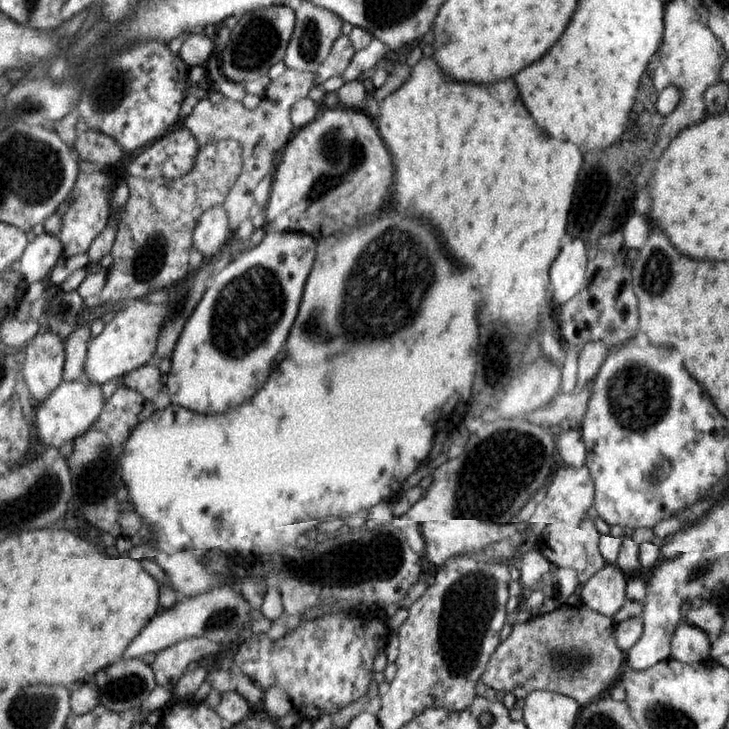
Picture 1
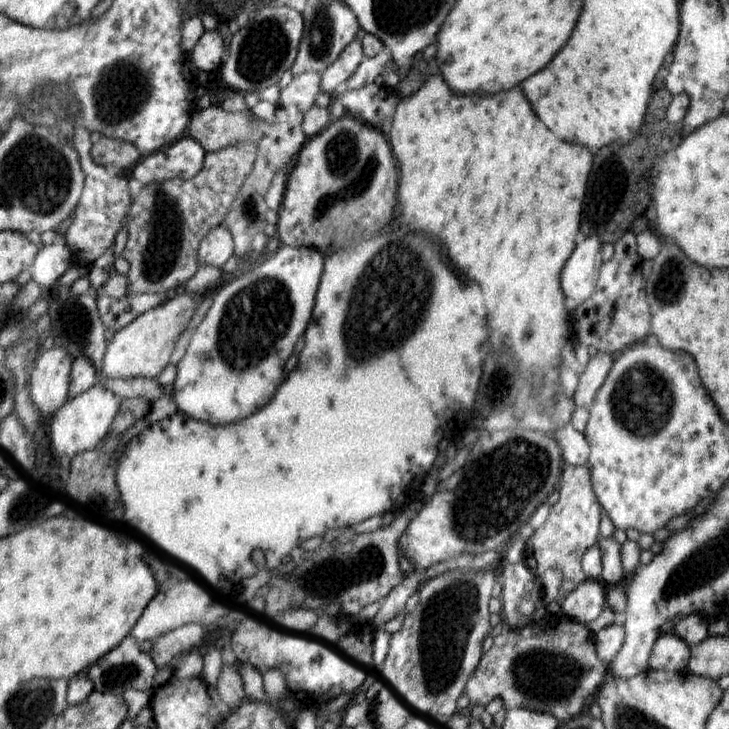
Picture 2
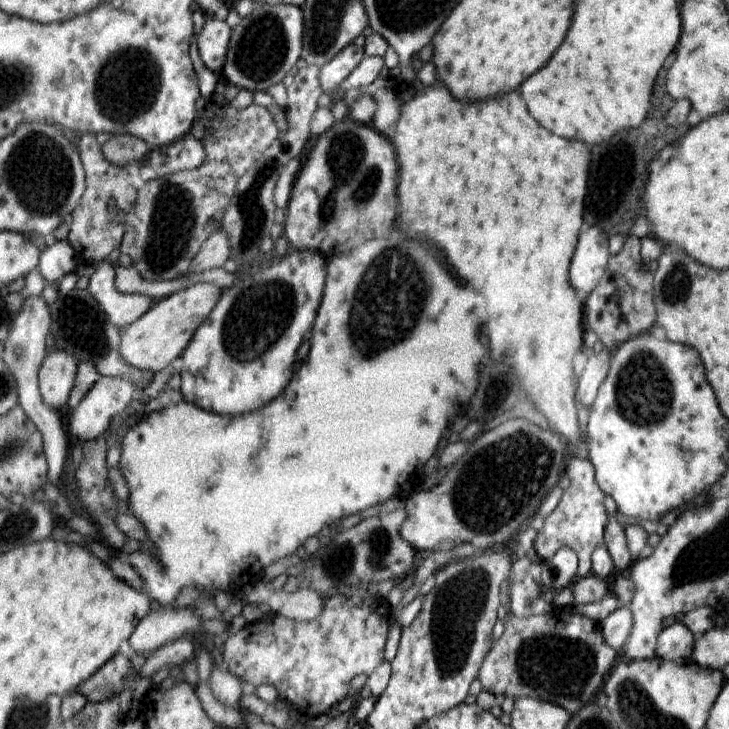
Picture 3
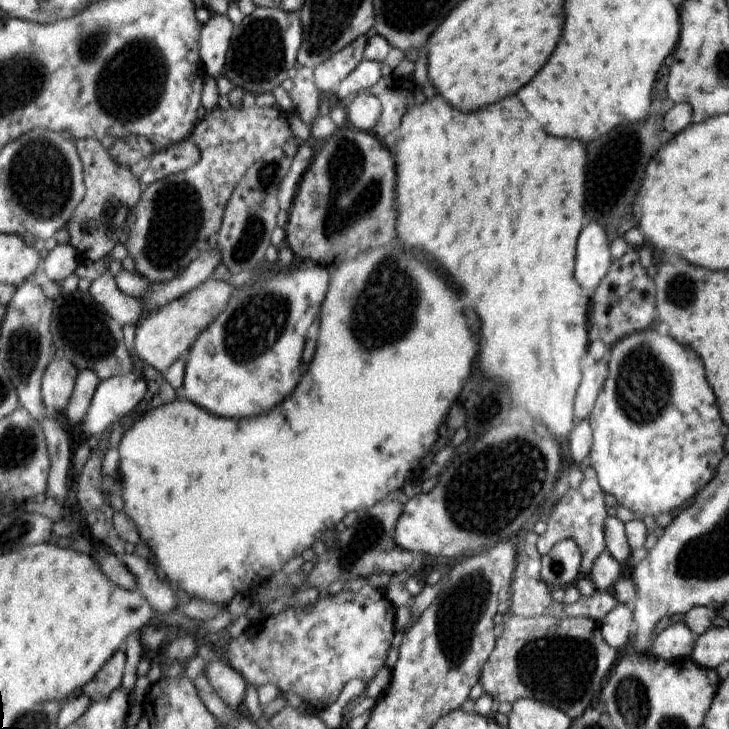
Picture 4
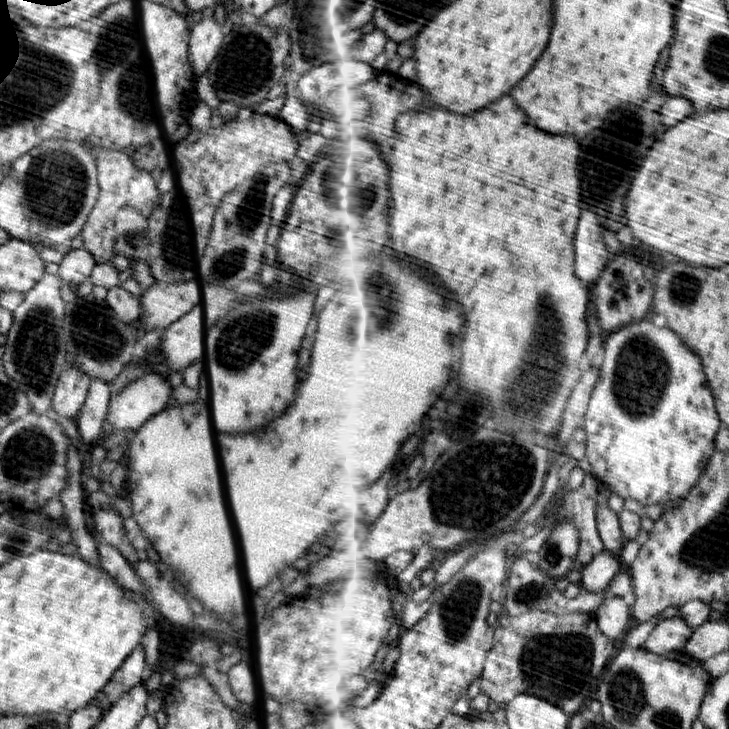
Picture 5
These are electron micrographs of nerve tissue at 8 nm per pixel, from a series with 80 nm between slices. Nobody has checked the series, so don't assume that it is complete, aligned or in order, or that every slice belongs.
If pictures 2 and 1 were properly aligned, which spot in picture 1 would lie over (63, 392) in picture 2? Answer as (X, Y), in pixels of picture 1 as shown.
(56, 383)

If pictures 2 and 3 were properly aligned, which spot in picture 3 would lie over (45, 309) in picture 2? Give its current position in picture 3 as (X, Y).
(48, 304)

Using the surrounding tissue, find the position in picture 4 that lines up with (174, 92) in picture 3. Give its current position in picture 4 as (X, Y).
(174, 92)

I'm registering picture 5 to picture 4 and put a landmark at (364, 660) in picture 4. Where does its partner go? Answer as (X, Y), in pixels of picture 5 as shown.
(353, 655)

